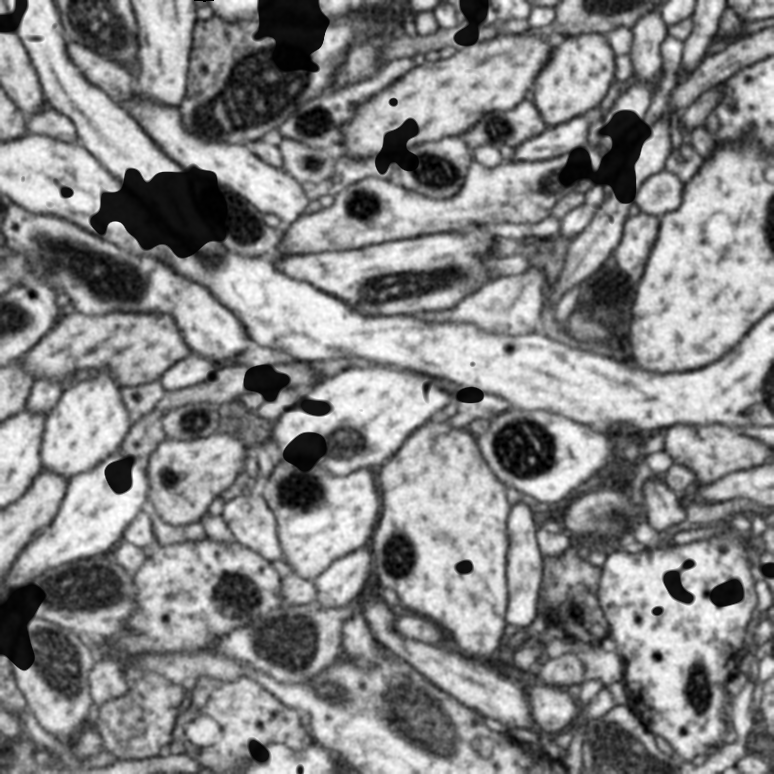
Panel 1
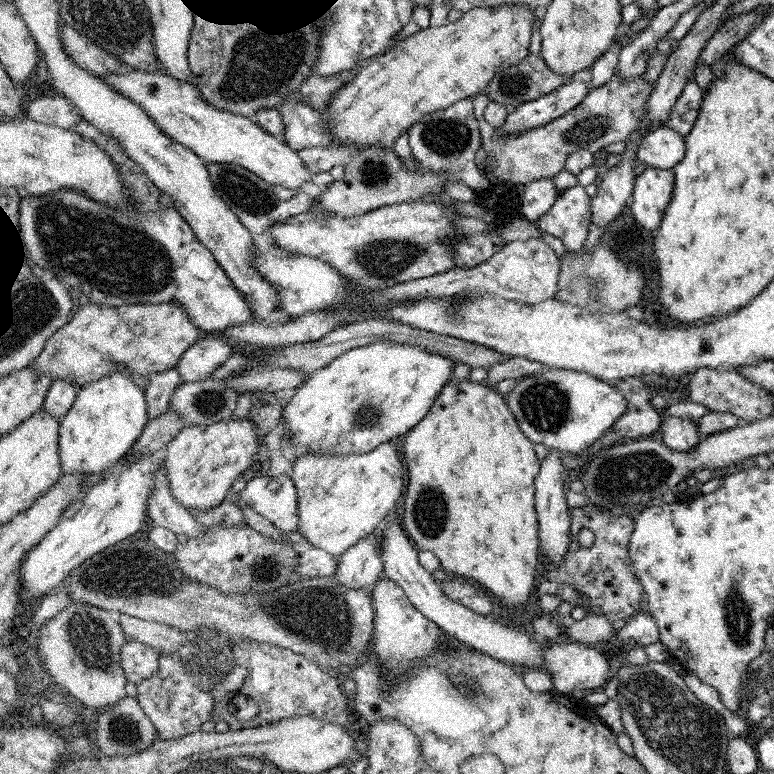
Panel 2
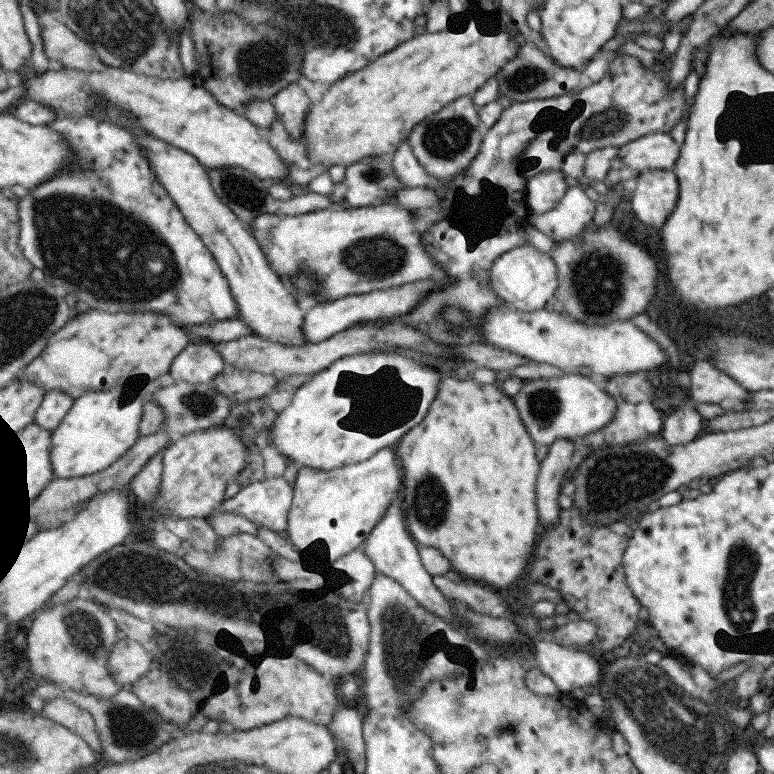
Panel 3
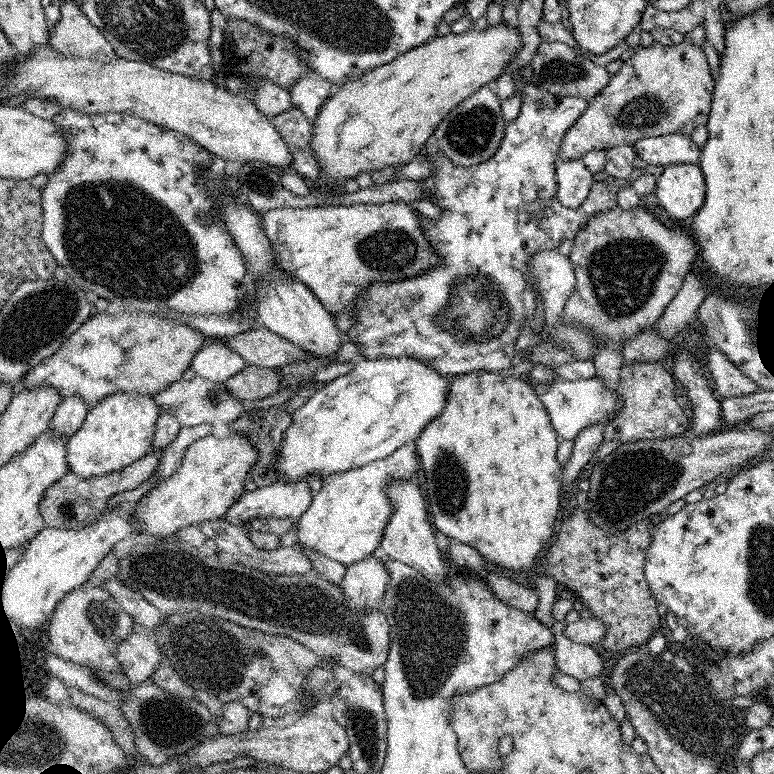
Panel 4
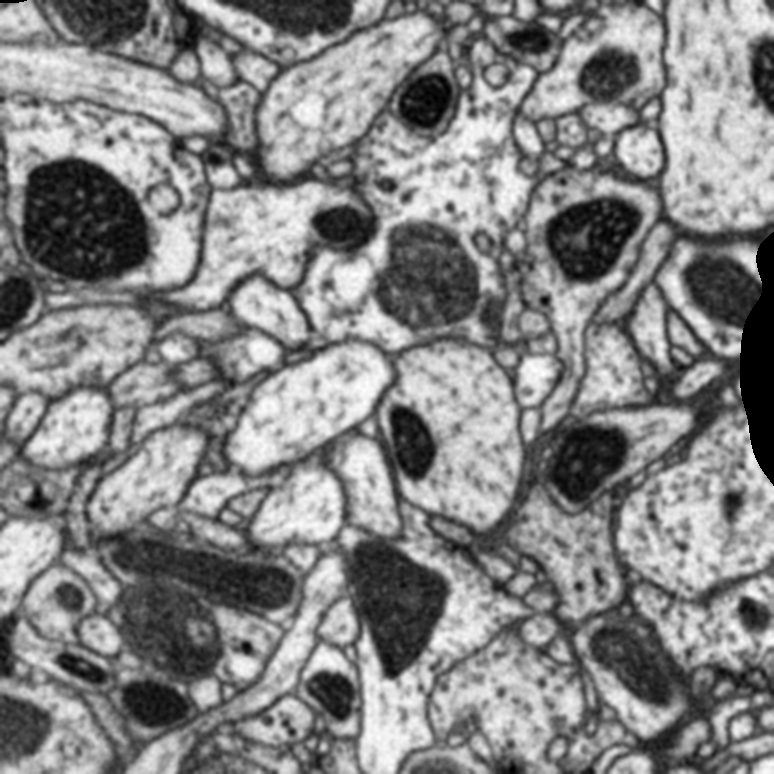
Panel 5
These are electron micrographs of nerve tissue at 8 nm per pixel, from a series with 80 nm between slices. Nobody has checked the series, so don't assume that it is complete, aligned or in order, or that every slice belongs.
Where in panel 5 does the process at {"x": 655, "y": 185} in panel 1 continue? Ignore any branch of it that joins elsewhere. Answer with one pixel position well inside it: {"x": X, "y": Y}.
{"x": 609, "y": 119}

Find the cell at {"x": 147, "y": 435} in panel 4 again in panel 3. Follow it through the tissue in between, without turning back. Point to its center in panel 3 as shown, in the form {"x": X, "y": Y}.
{"x": 102, "y": 427}

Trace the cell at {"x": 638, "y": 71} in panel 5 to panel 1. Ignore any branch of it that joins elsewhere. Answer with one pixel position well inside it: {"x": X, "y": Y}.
{"x": 375, "y": 211}

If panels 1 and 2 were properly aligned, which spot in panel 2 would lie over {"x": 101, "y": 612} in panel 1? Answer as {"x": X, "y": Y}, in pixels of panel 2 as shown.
{"x": 137, "y": 595}

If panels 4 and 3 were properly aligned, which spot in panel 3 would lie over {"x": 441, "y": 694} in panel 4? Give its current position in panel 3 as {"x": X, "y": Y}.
{"x": 419, "y": 700}

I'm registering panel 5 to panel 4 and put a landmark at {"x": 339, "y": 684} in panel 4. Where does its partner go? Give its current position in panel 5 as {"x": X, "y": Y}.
{"x": 311, "y": 660}

